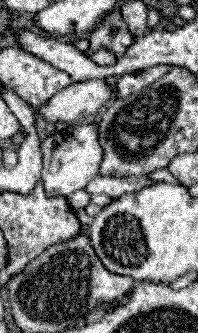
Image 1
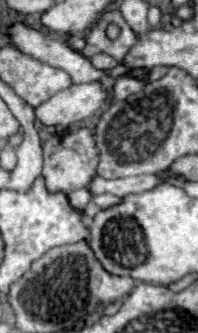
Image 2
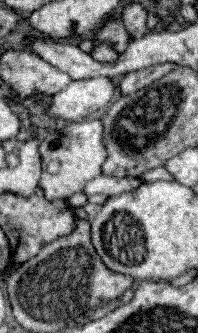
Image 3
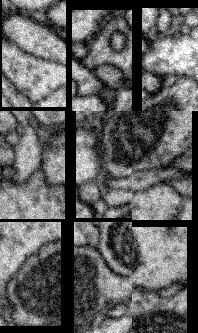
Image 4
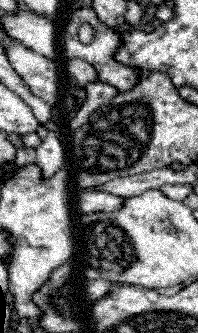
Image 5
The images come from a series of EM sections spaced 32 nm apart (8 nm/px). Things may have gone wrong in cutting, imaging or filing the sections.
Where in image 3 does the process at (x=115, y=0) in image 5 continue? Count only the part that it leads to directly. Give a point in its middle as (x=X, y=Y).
(x=135, y=16)

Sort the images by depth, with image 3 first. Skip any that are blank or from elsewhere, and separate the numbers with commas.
3, 1, 2, 4, 5

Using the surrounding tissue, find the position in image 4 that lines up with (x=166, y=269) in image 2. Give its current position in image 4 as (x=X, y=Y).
(x=155, y=273)

